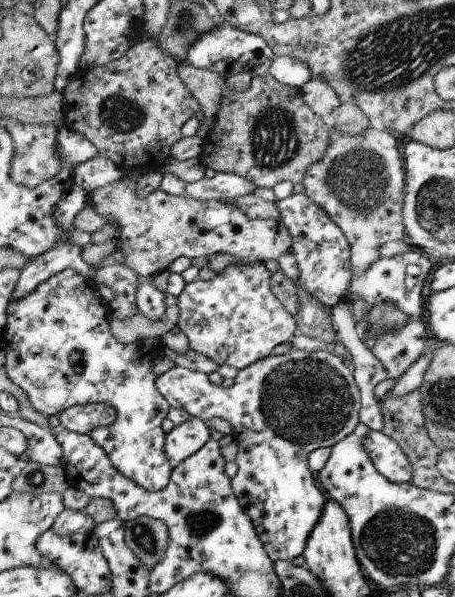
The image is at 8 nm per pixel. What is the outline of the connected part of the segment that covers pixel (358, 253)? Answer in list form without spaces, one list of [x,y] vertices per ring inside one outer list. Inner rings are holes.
[[[333,127],[325,156],[308,169],[301,182],[305,196],[325,210],[349,242],[352,276],[363,276],[371,264],[385,258],[383,244],[407,240],[402,214],[407,178],[404,156],[405,144],[397,132],[370,127],[359,136],[349,136]]]

